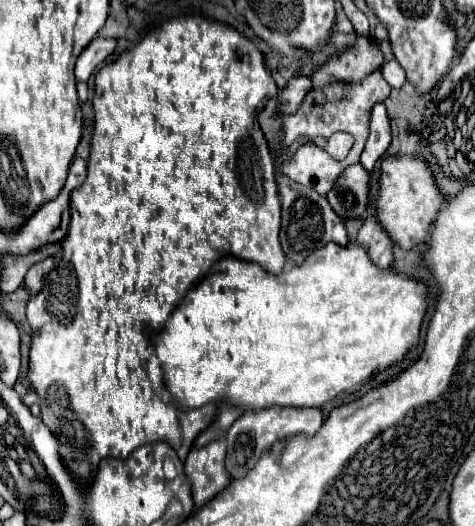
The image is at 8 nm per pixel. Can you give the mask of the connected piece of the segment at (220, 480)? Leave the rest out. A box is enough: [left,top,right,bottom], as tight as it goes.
[184,441,230,509]

